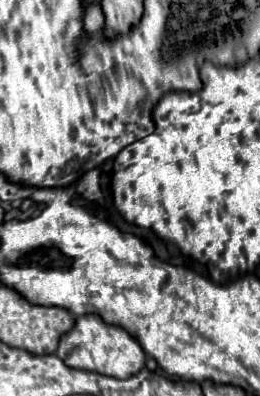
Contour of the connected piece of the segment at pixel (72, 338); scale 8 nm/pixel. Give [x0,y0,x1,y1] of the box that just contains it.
[55,316,145,376]

